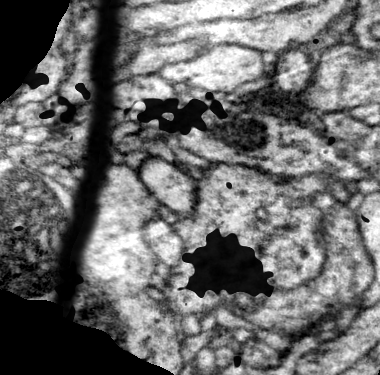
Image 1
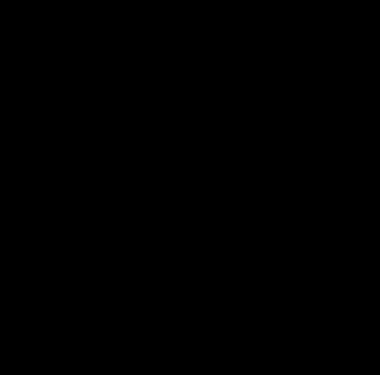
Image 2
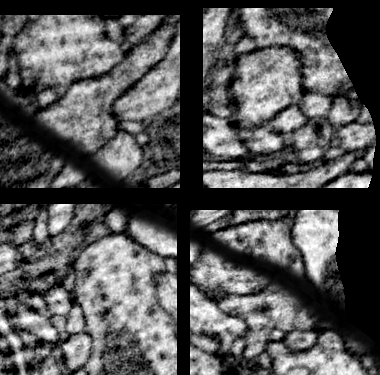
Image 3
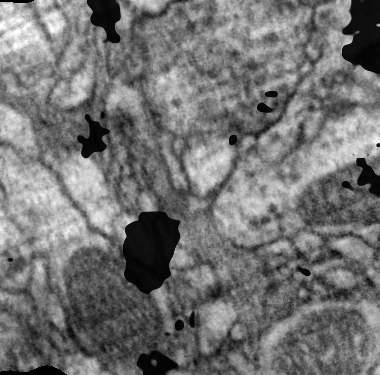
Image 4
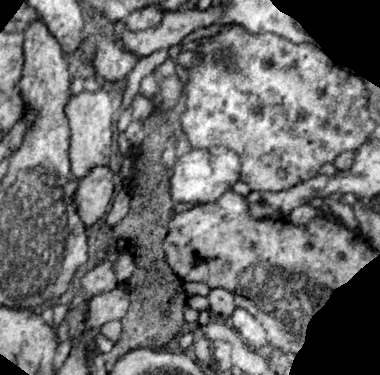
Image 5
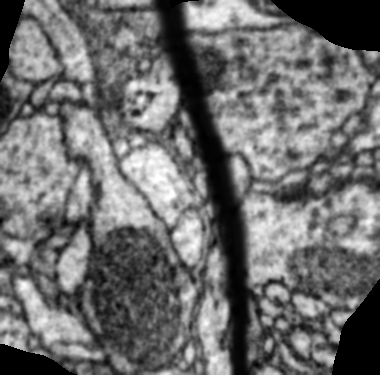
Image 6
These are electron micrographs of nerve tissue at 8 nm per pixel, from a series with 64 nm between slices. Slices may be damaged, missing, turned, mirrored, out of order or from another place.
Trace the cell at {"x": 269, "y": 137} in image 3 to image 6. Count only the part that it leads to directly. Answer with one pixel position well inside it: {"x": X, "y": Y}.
{"x": 151, "y": 102}

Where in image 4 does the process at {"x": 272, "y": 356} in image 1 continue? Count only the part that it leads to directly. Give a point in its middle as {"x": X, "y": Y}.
{"x": 313, "y": 50}

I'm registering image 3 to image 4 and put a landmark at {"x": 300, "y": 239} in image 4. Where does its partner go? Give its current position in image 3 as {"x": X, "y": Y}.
{"x": 86, "y": 334}

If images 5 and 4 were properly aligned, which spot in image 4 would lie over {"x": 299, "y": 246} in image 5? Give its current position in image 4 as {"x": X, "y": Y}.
{"x": 330, "y": 148}

